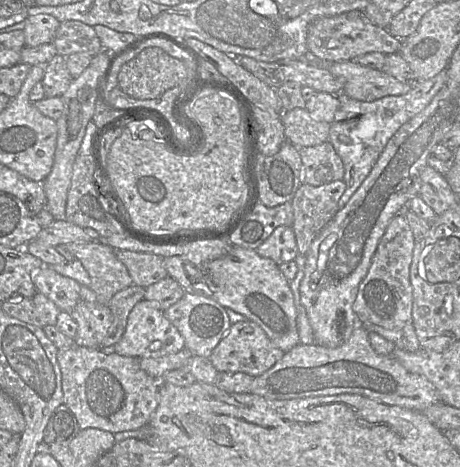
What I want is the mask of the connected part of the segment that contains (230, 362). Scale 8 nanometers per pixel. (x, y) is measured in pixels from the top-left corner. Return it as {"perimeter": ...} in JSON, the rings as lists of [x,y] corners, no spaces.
{"perimeter":[[[246,319],[231,325],[209,359],[219,373],[243,372],[257,377],[270,369],[284,354],[285,352],[272,343],[259,325]]]}

